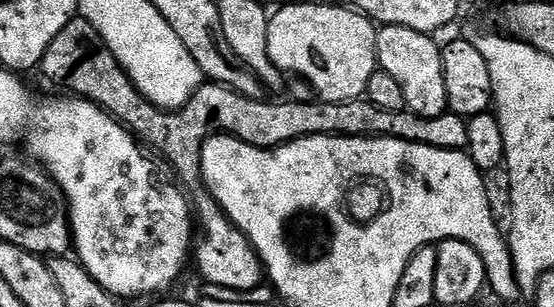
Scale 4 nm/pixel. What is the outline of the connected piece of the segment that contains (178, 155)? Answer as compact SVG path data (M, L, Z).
M79 16L72 17L66 28L54 36L50 48L46 48L43 70L54 85L64 89L61 91L101 106L121 126L128 127L141 143L165 154L163 157L171 173L177 174L175 177L188 195L194 222L199 230L194 238L194 266L196 262L196 270L205 278L208 286L223 290L259 290L266 275L264 265L248 243L248 237L233 226L204 185L204 178L200 174L200 149L211 134L229 134L231 138L263 150L284 146L299 138L312 138L315 134L342 138L401 138L443 150L464 150L468 144L467 121L451 112L445 112L437 118L423 118L404 110L386 112L367 100L268 102L247 98L228 86L209 81L197 88L192 99L181 110L161 110L140 93L100 33Z

